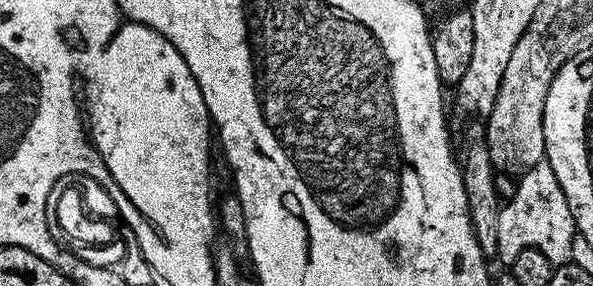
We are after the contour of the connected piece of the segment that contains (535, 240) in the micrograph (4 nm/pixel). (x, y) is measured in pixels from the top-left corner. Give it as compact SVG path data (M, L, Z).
M545 159L519 177L515 194L507 197L501 207L496 256L504 266L511 266L522 250L533 248L542 250L553 266L567 264L572 259L572 243L576 235L576 223L570 214L566 194L562 186L558 186L558 178L554 178L554 170Z

